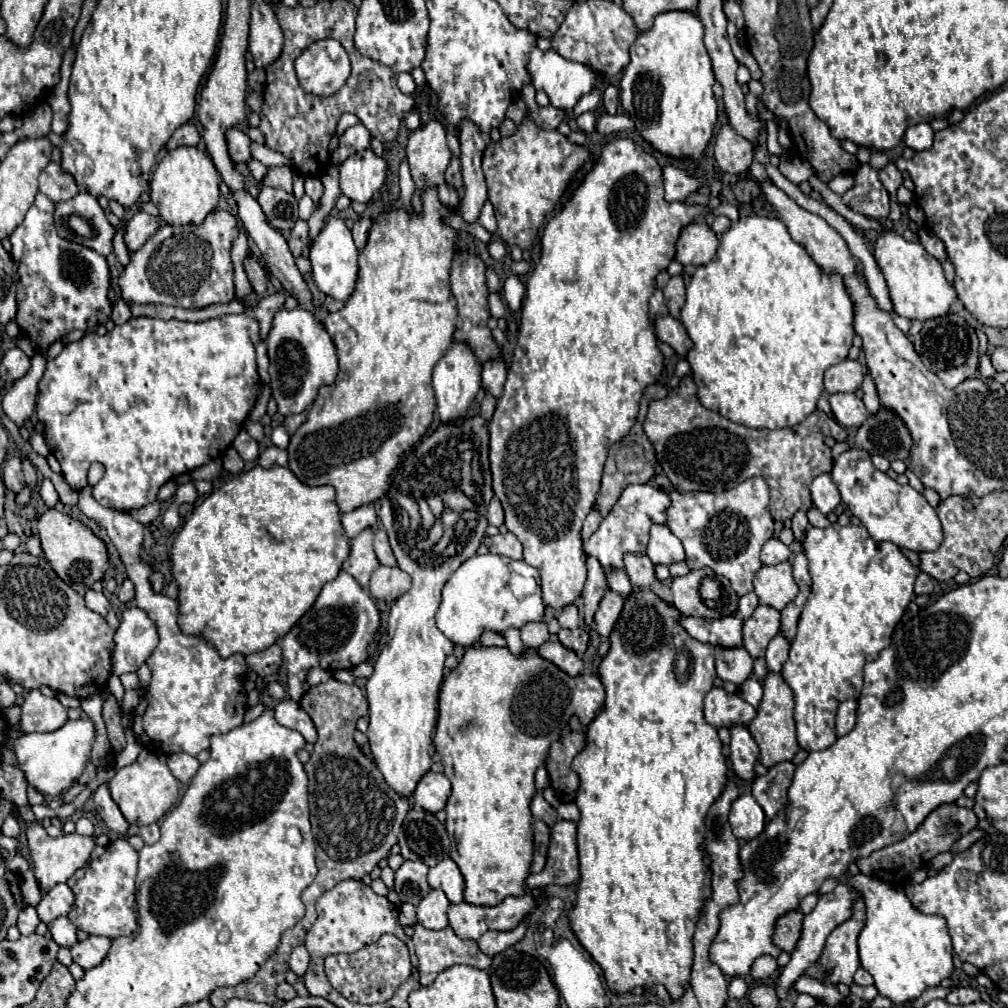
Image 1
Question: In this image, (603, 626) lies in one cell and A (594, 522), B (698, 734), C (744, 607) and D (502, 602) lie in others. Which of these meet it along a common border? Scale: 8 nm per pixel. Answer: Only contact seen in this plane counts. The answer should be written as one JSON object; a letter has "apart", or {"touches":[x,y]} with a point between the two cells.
{"A":"apart","B":{"touches":[617,619]},"C":"apart","D":"apart"}

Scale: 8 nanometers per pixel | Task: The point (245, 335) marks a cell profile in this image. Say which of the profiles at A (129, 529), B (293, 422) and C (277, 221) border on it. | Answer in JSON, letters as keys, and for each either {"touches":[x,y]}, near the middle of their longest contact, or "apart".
{"A":{"touches":[95,484]},"B":"apart","C":"apart"}

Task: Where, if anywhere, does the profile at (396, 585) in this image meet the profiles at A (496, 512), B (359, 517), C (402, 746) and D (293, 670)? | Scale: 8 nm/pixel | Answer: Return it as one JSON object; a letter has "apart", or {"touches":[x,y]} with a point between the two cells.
{"A":"apart","B":"apart","C":{"touches":[407,589]},"D":{"touches":[371,595]}}

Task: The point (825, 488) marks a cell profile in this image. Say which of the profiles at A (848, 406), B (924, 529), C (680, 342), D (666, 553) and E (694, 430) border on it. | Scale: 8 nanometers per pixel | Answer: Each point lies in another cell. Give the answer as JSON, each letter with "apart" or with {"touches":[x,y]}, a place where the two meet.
{"A":"apart","B":{"touches":[836,487]},"C":"apart","D":"apart","E":{"touches":[811,483]}}

